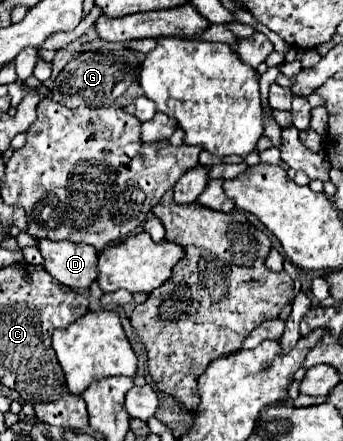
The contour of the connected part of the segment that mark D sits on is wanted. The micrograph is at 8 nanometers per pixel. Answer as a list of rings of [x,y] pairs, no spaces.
[[[39,240],[47,272],[71,290],[89,288],[97,280],[97,250],[87,244]]]

